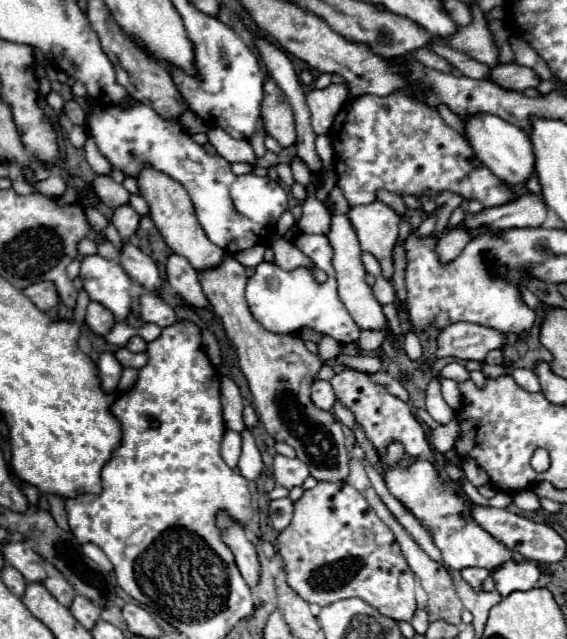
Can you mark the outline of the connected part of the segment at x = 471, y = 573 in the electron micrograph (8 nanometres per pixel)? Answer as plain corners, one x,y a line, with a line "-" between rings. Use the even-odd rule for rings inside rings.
466,567
466,569
462,569
460,573
462,573
462,577
464,577
474,589
478,589
478,591
480,591
482,581
490,575
490,571
484,569
484,567

